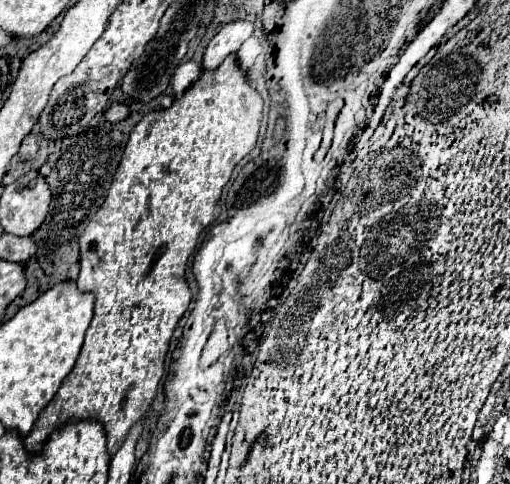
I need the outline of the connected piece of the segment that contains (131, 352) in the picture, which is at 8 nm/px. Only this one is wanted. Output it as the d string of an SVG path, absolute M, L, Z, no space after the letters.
M226 57L226 61L222 61L222 65L218 65L218 69L212 69L210 73L202 71L202 75L182 93L182 97L176 97L174 103L170 105L170 109L158 109L158 111L150 111L146 113L132 129L130 133L130 139L126 143L126 149L124 149L124 155L122 155L122 161L114 173L114 179L112 179L112 185L110 185L110 191L106 195L106 201L102 203L102 207L96 211L96 215L90 219L86 231L82 233L78 245L80 245L80 275L78 275L78 287L82 291L92 291L96 295L96 305L94 305L94 317L92 317L92 323L86 331L86 339L84 339L84 345L82 345L82 351L76 359L76 365L74 369L66 375L66 379L62 381L60 389L58 389L58 395L52 397L52 401L46 405L46 409L42 409L42 413L38 415L38 421L34 423L34 429L28 433L28 437L24 437L24 445L28 451L36 453L40 451L42 443L48 439L48 435L62 423L70 419L94 419L94 421L100 421L104 427L106 427L106 437L108 437L108 451L110 455L116 453L116 449L122 445L128 429L144 415L146 411L146 405L150 405L150 401L154 399L156 395L156 387L158 387L158 381L164 373L164 357L168 353L168 345L170 345L170 337L180 321L180 317L184 315L184 311L188 309L190 305L190 299L192 299L192 293L188 289L188 283L184 279L184 273L186 273L186 265L188 265L188 257L194 253L196 249L196 243L198 243L198 235L202 233L202 229L210 223L214 223L220 215L220 193L224 189L224 185L230 181L230 175L232 175L232 169L238 165L240 159L244 159L256 145L256 139L258 139L258 129L260 129L260 117L262 117L262 97L256 89L250 87L250 83L246 81L246 73L242 71L240 63L238 63L238 57Z

